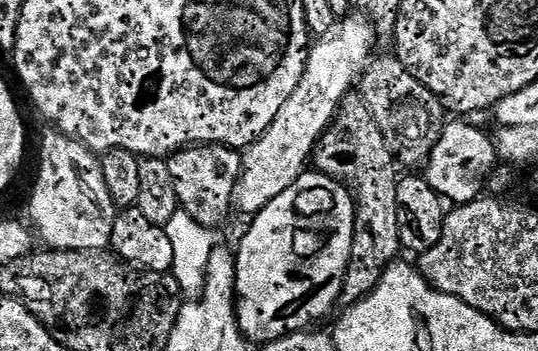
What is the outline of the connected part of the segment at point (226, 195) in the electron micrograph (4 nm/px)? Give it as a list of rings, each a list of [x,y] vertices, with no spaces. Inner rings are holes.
[[[216,144],[182,147],[166,159],[166,164],[182,209],[200,225],[214,228],[232,211],[232,190],[241,171],[241,159],[230,147]]]

